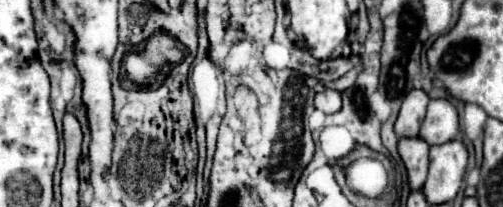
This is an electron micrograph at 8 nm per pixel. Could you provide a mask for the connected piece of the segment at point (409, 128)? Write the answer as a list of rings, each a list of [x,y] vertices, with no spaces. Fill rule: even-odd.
[[[413,90],[413,92],[409,92],[409,96],[405,96],[399,116],[395,120],[397,138],[411,138],[411,136],[419,134],[427,104],[429,104],[429,98],[423,90]]]

